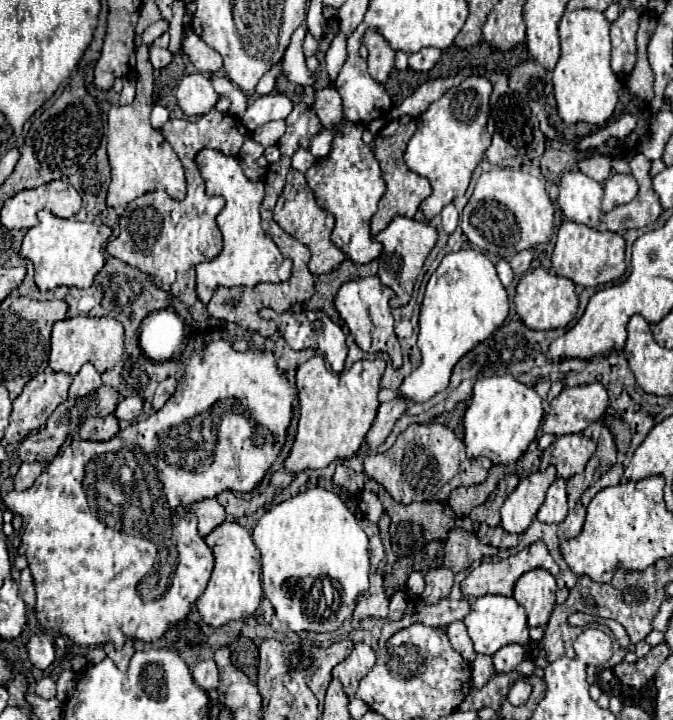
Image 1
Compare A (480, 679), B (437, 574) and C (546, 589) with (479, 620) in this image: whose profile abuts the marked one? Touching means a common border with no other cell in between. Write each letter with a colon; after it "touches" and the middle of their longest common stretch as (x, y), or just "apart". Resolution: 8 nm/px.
A: touches (484, 653)
B: apart
C: touches (524, 609)

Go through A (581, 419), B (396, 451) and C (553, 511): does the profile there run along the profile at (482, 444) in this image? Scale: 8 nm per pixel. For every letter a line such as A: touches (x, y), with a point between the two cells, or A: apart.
A: touches (543, 416)
B: touches (468, 456)
C: apart

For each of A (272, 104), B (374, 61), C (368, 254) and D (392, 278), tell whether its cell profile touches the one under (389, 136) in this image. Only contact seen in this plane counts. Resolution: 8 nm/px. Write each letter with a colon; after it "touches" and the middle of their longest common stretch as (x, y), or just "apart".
A: apart
B: apart
C: touches (382, 194)
D: touches (392, 219)

